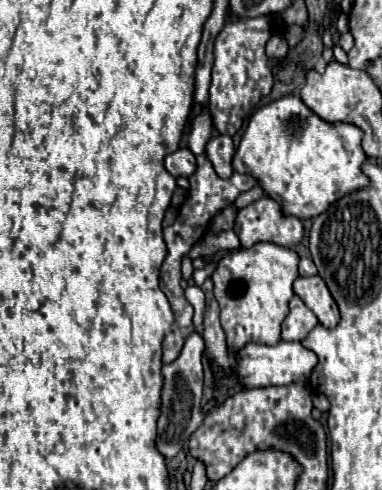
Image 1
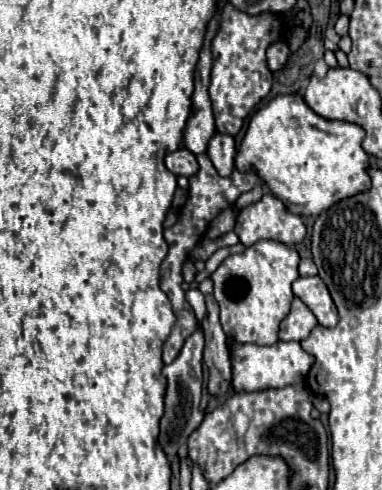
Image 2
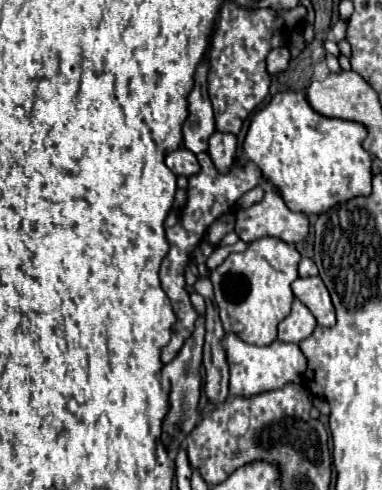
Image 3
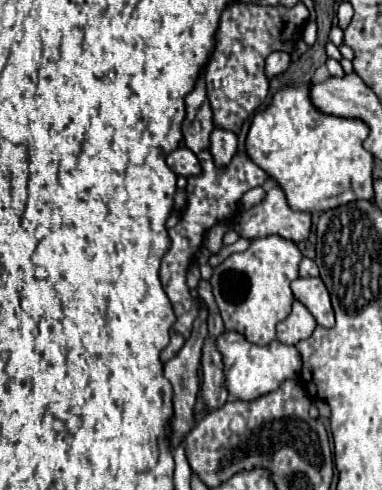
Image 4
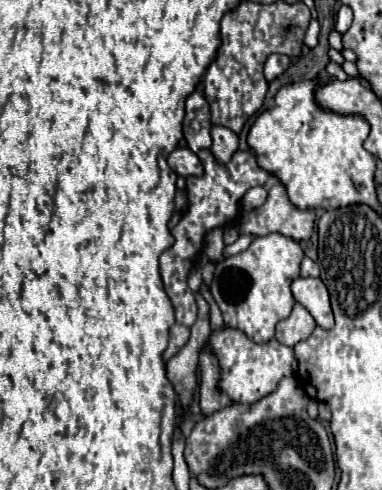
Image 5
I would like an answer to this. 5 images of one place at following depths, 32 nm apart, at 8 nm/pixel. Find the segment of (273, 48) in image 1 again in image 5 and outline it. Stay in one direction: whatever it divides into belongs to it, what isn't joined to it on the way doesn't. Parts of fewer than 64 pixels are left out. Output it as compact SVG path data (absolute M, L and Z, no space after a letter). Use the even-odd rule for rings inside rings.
M272 54L272 56L268 56L268 60L264 64L264 76L266 76L266 80L270 82L276 76L280 76L288 68L288 64L290 64L290 58L286 54Z

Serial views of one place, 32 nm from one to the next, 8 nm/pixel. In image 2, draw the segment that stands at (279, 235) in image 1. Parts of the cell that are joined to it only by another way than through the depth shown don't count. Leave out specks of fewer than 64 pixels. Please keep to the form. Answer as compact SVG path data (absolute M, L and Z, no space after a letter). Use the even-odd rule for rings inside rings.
M266 192L262 200L238 210L234 232L246 248L258 240L276 240L292 246L304 240L306 226L302 216L290 214L278 198Z

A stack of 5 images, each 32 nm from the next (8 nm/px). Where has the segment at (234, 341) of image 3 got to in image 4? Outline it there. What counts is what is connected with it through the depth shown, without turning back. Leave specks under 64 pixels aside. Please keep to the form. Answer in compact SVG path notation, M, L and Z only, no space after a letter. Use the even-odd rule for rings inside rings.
M224 332L216 340L216 346L224 356L226 388L238 400L254 400L262 394L268 394L280 388L284 380L296 380L302 368L300 352L296 352L296 346L288 346L278 340L272 340L268 346L258 346L246 342L238 332Z

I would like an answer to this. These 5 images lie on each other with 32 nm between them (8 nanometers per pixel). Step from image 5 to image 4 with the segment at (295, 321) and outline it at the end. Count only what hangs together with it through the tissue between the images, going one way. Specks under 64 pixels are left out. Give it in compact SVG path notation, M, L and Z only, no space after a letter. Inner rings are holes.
M294 300L290 316L278 324L276 338L282 344L298 344L300 340L308 338L314 332L314 328L316 328L314 316L308 312L308 308L302 302Z

